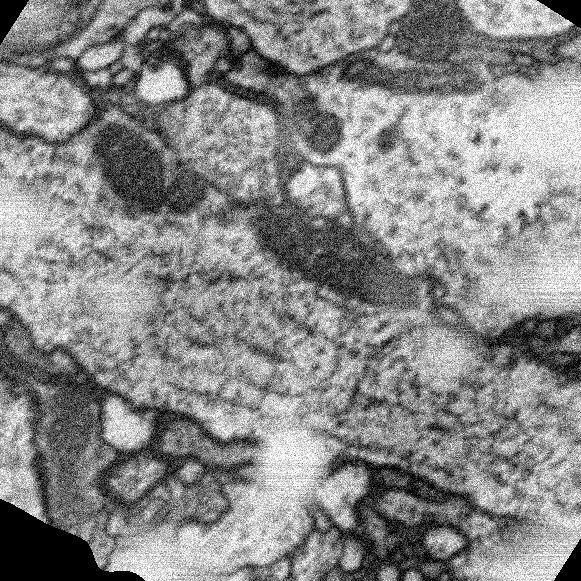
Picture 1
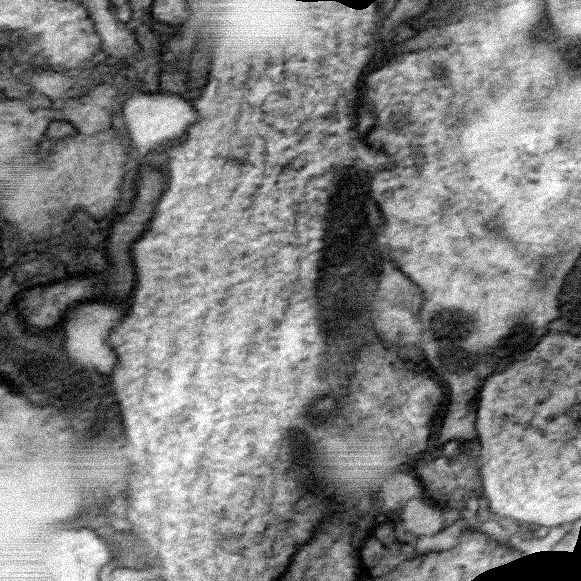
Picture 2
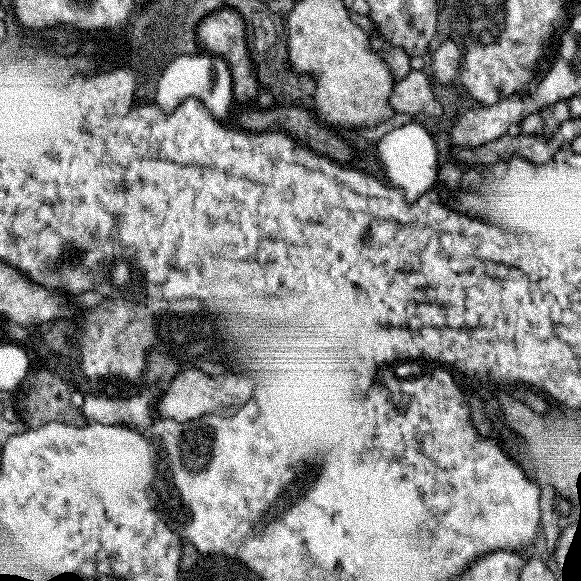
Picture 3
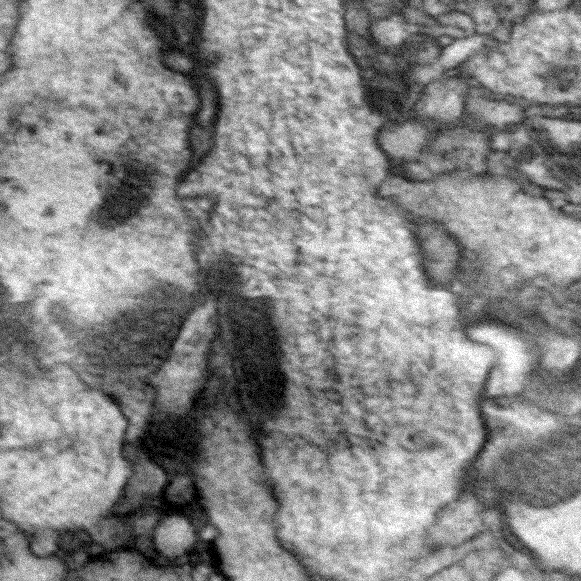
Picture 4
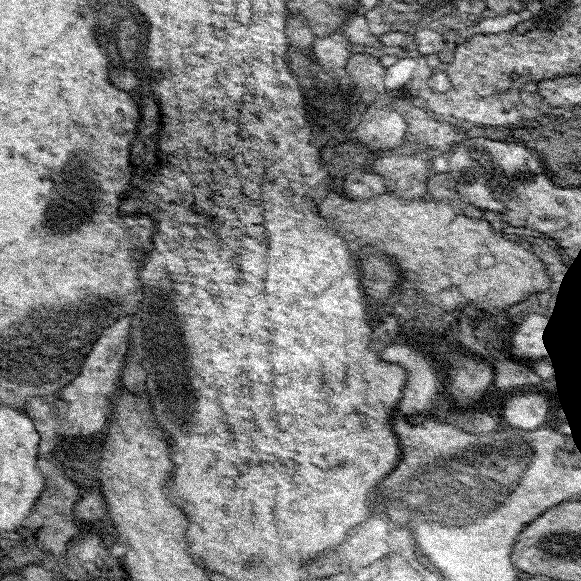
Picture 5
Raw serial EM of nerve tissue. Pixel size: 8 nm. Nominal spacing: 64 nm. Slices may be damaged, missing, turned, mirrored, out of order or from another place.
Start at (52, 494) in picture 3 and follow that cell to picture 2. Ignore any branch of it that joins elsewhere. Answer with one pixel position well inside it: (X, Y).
(553, 430)

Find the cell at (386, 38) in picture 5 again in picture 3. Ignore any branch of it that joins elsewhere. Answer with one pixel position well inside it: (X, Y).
(533, 123)

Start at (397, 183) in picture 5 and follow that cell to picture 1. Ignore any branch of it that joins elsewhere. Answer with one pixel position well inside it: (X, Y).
(320, 553)

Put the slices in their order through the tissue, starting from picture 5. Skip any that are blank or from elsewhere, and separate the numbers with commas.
5, 4, 3, 2, 1

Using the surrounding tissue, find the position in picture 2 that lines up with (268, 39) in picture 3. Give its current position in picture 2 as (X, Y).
(42, 265)

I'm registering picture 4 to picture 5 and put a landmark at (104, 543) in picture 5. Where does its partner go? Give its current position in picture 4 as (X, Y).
(193, 528)

